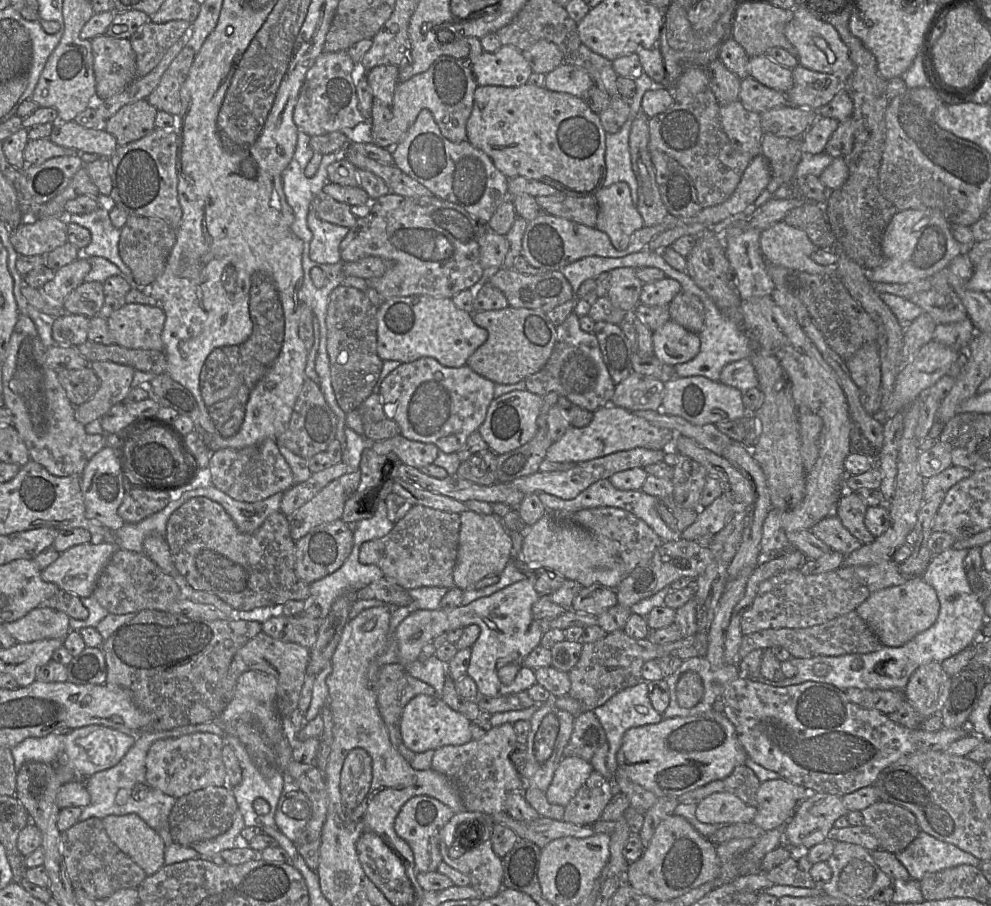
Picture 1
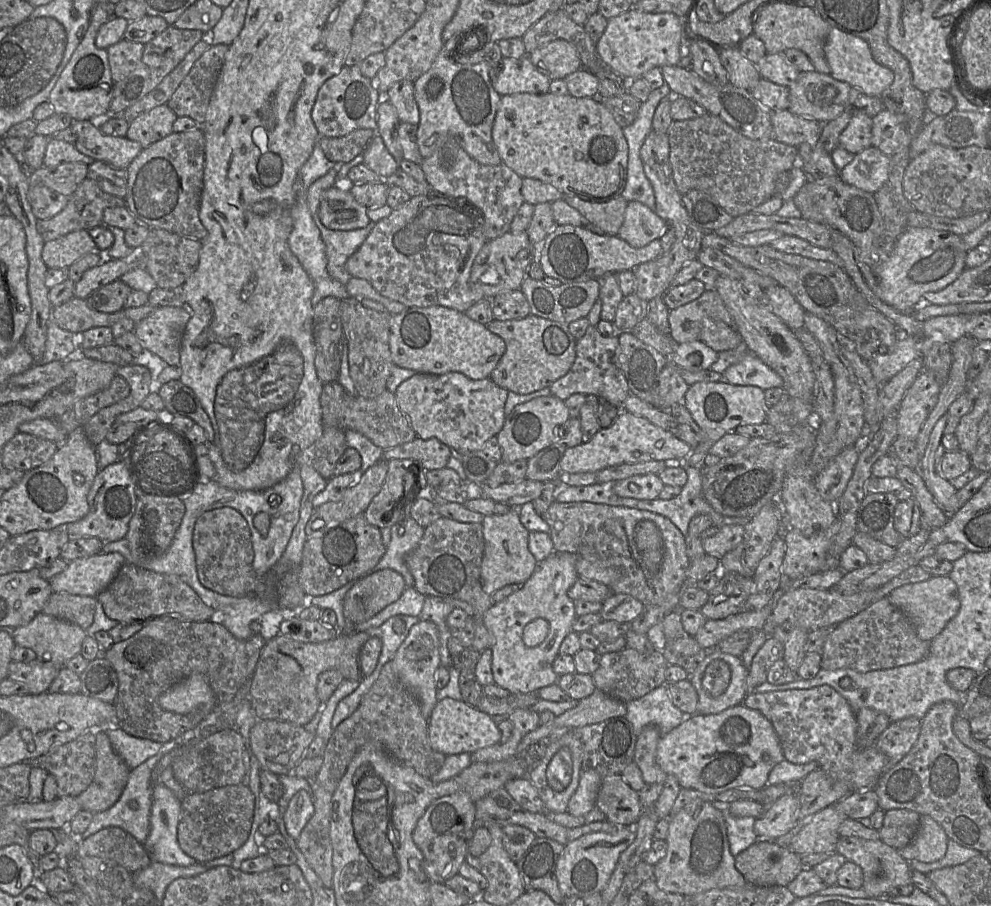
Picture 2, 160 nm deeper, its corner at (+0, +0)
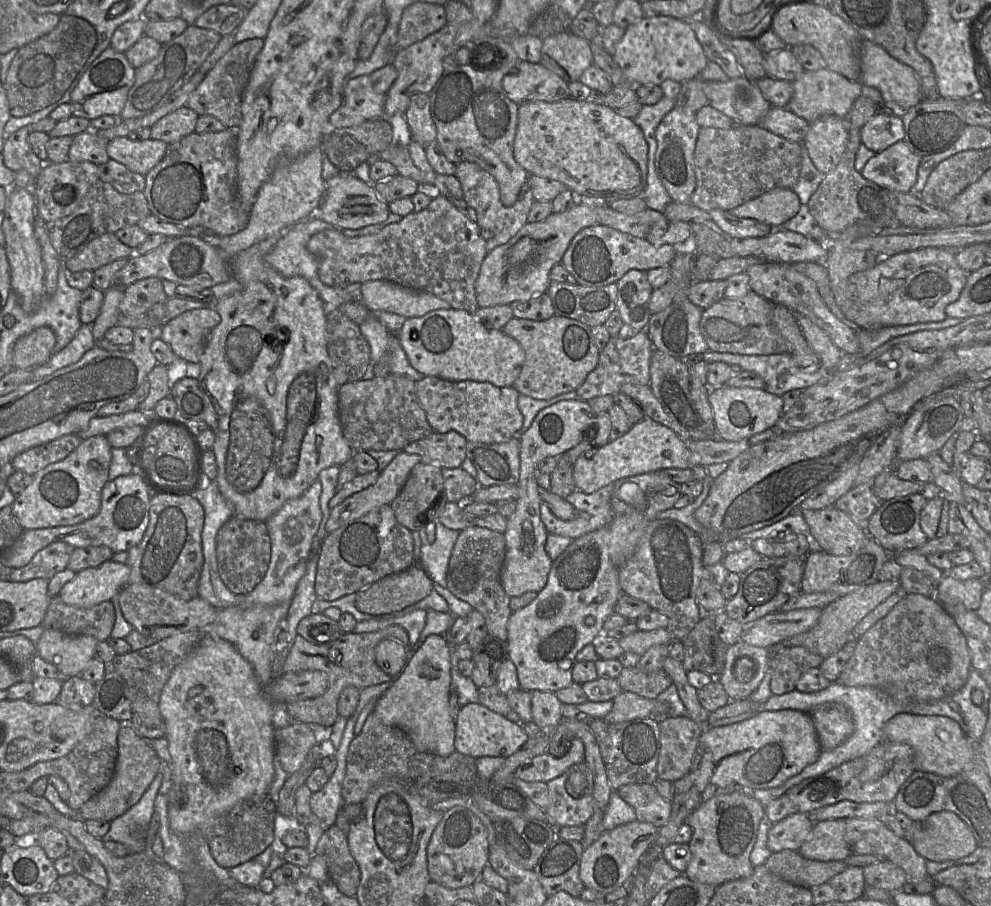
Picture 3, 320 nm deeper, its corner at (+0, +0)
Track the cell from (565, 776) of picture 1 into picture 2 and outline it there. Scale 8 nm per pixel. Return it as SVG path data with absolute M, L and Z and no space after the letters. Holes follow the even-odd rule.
M592 768L583 769L578 788L569 801L567 812L574 816L585 817L596 806L602 778Z

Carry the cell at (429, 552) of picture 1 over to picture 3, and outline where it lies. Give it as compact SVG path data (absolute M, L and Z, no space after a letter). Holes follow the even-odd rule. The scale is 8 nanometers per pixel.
M476 525L461 530L453 547L444 573L438 584L448 589L460 600L469 603L485 618L490 636L507 640L507 625L512 614L511 597L506 594L500 572L506 556L506 540L503 533Z

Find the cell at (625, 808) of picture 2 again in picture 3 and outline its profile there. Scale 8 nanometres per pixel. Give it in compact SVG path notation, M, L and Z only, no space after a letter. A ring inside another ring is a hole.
M627 784L616 790L636 813L636 820L657 827L665 824L671 814L671 800L662 797L653 784Z

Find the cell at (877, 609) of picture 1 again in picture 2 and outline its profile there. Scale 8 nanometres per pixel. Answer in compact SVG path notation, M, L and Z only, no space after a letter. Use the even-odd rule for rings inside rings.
M933 576L923 582L901 586L886 598L904 613L913 624L918 637L924 641L936 637L960 609L958 587L948 576Z

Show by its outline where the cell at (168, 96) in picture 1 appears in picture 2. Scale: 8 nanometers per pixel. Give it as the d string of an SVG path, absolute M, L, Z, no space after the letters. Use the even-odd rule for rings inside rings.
M212 45L195 62L176 89L167 106L178 117L189 117L202 124L222 69L229 45Z

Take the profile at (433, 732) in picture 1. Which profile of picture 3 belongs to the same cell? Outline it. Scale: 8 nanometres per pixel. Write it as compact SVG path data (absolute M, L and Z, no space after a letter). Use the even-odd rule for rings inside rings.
M480 703L462 706L455 718L455 727L456 751L474 758L484 756L507 758L521 750L529 739L519 724Z

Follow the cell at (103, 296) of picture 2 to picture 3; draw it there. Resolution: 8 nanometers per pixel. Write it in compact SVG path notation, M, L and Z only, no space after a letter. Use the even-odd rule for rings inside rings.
M158 278L138 280L124 287L124 297L120 303L120 315L140 316L146 314L155 304L165 304L169 299Z

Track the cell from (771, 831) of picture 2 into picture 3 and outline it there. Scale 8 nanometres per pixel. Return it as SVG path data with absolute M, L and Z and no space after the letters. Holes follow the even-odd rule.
M794 813L782 820L769 824L767 846L772 852L798 851L810 836L814 821L806 813Z

